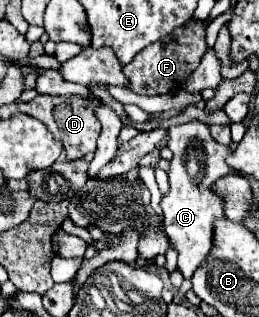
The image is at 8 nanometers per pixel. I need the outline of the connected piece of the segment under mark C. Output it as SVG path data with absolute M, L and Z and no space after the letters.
M193 121L187 125L177 125L169 129L169 145L173 151L171 169L169 169L169 195L163 197L163 231L177 251L177 271L185 279L191 279L197 265L207 257L209 249L213 247L213 221L223 217L223 201L211 193L213 181L231 173L229 165L225 163L227 155L231 153L229 147L219 145L211 135L209 127L201 121Z

